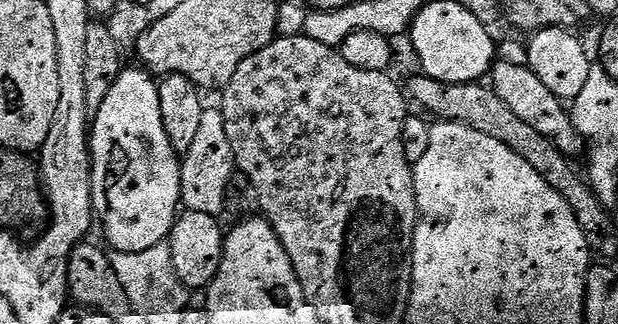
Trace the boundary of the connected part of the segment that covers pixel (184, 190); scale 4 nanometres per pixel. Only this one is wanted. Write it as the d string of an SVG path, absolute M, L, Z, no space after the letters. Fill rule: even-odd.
M204 108L197 136L190 145L189 151L182 154L179 170L181 171L181 195L179 199L182 208L186 211L201 211L201 215L219 217L222 214L222 209L227 205L227 192L231 189L231 180L237 177L233 147L229 147L229 135L225 135L225 119L222 108Z

